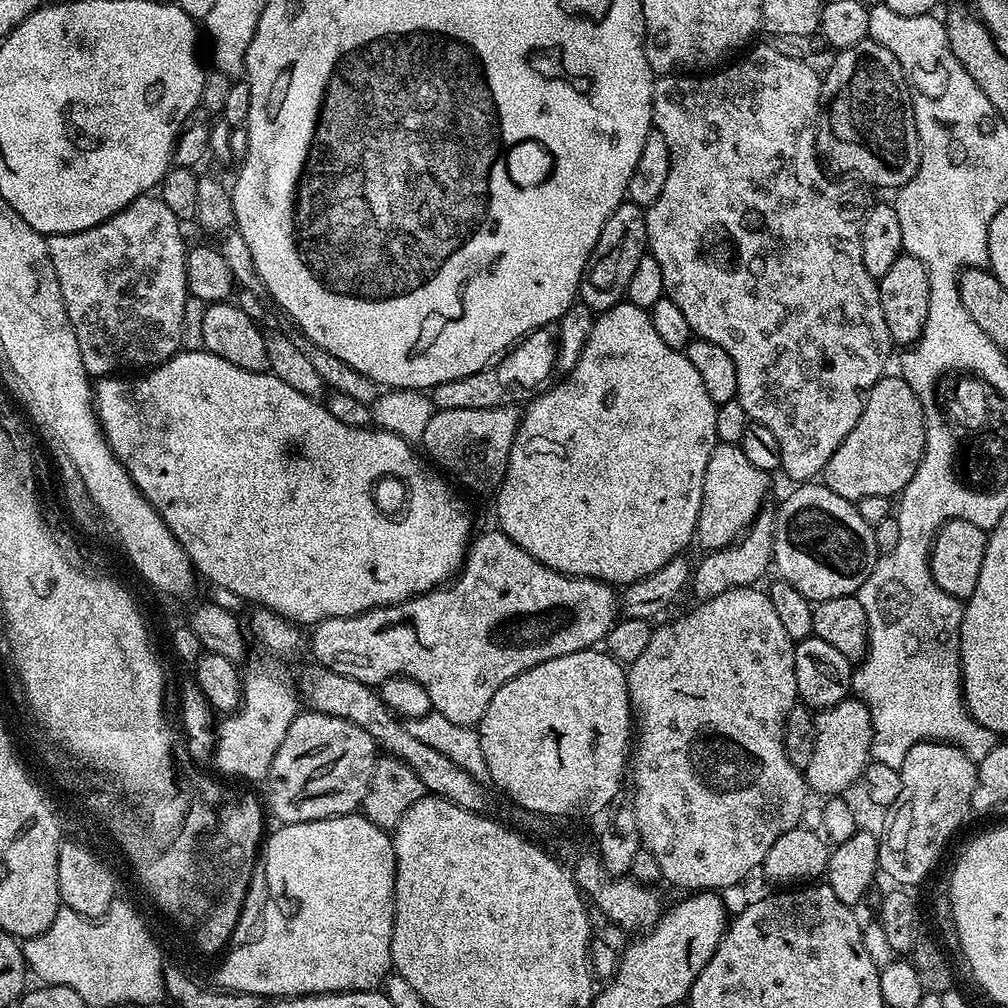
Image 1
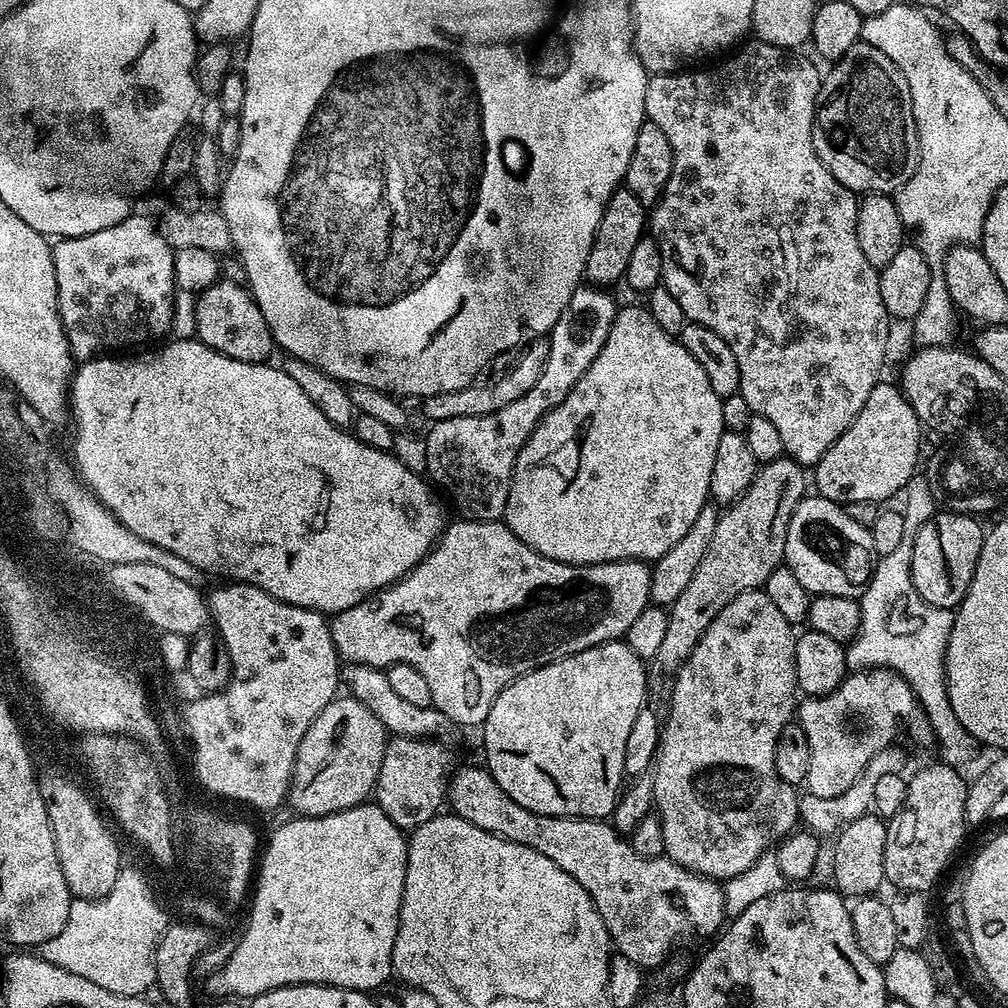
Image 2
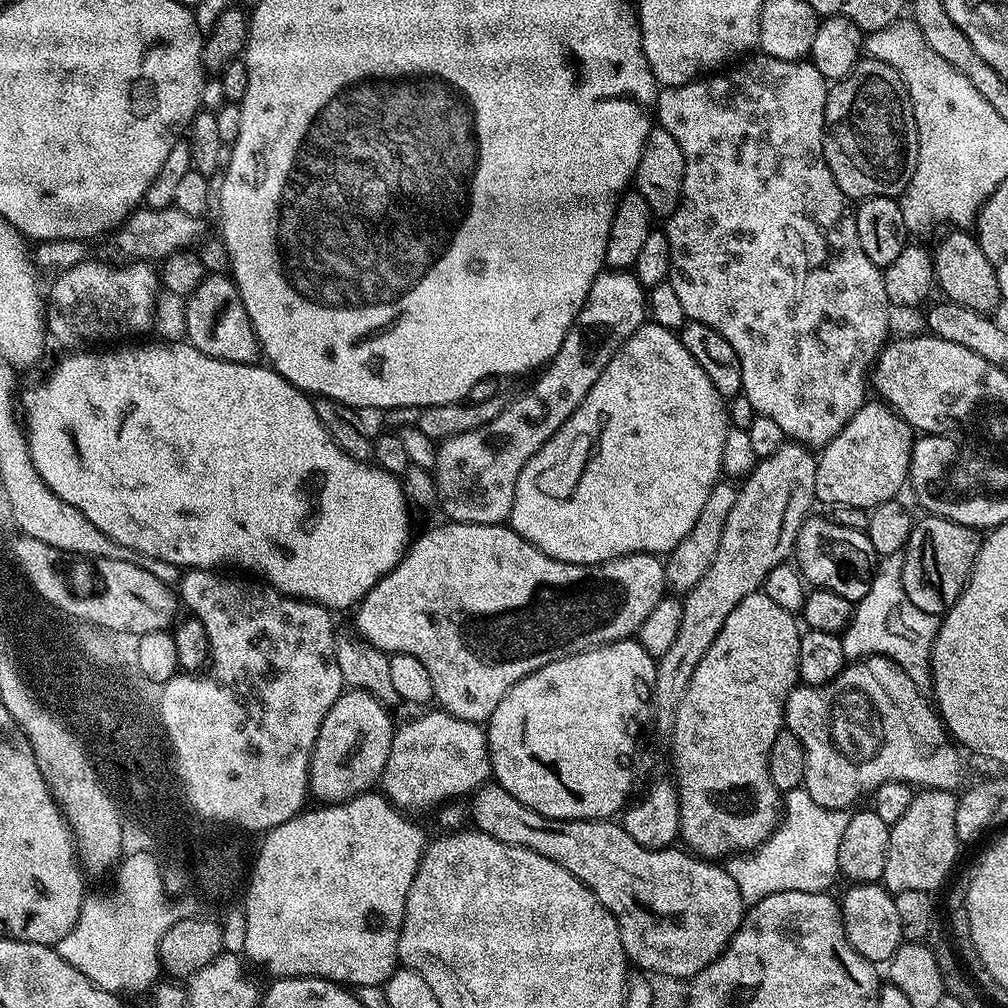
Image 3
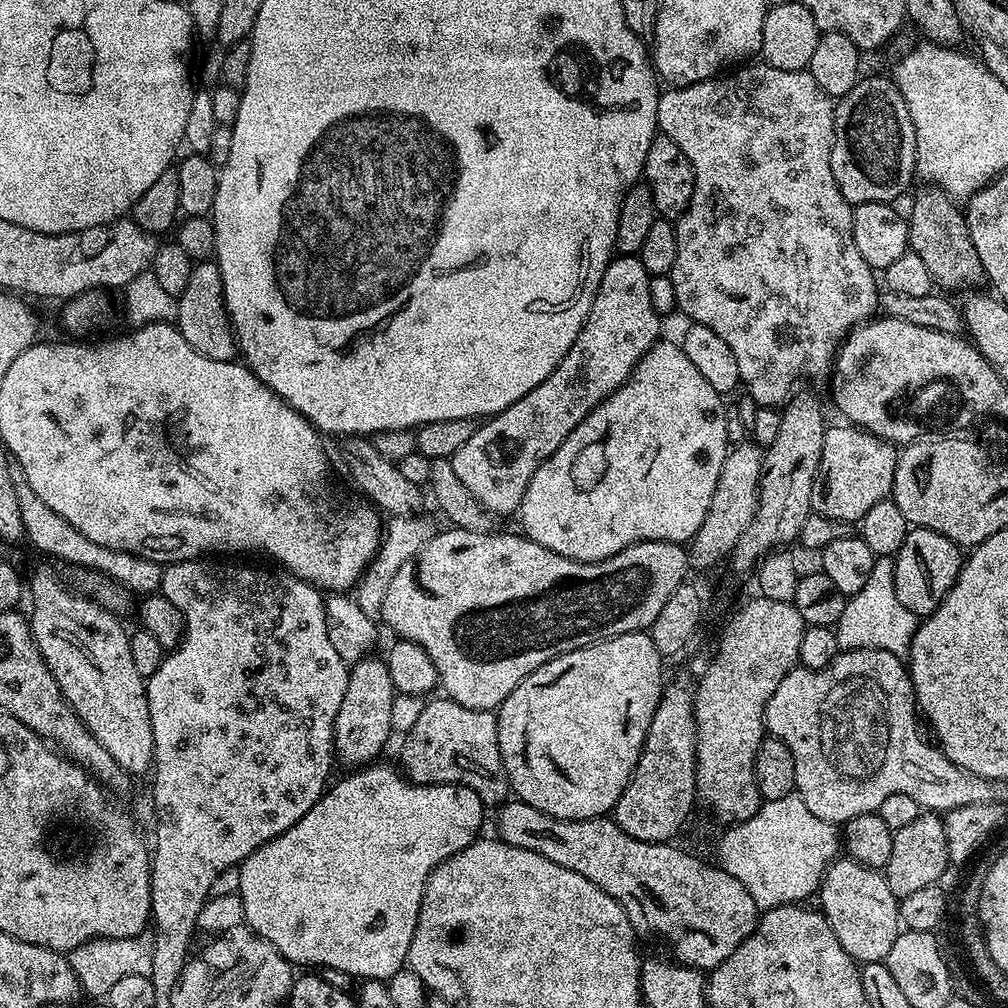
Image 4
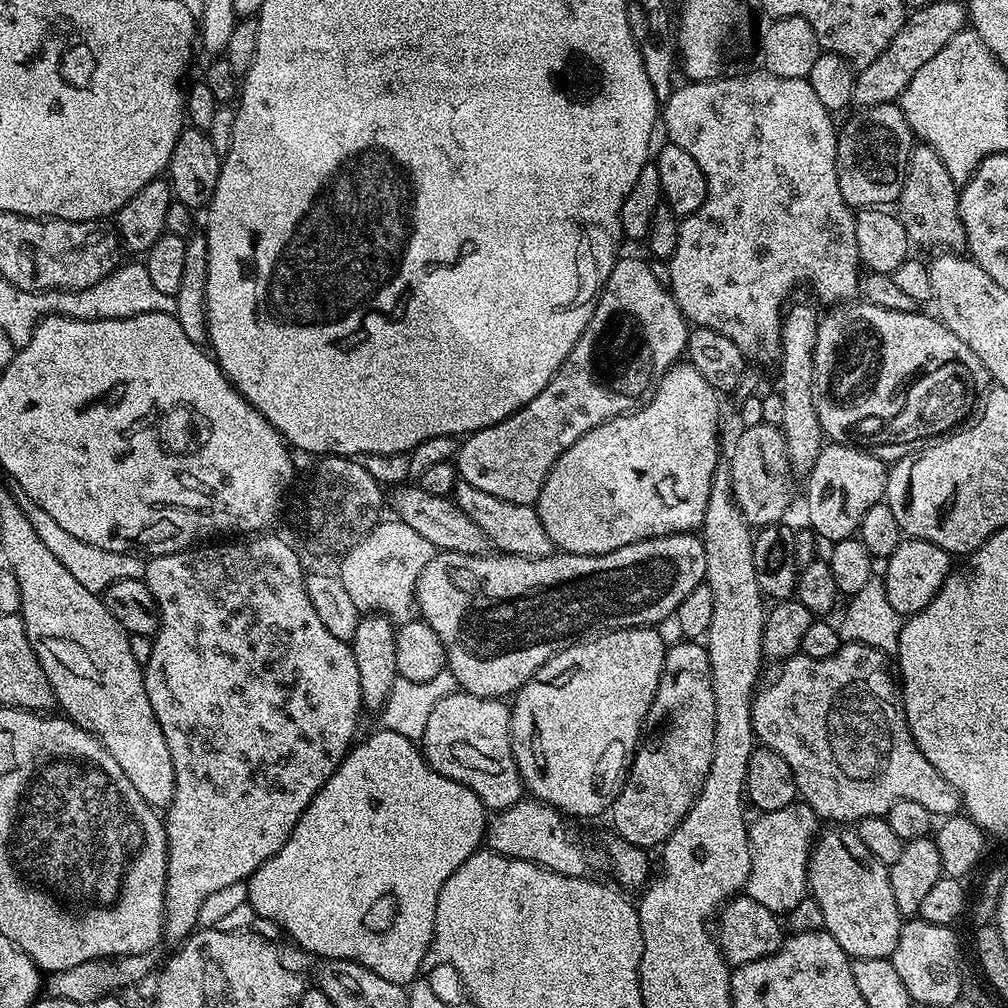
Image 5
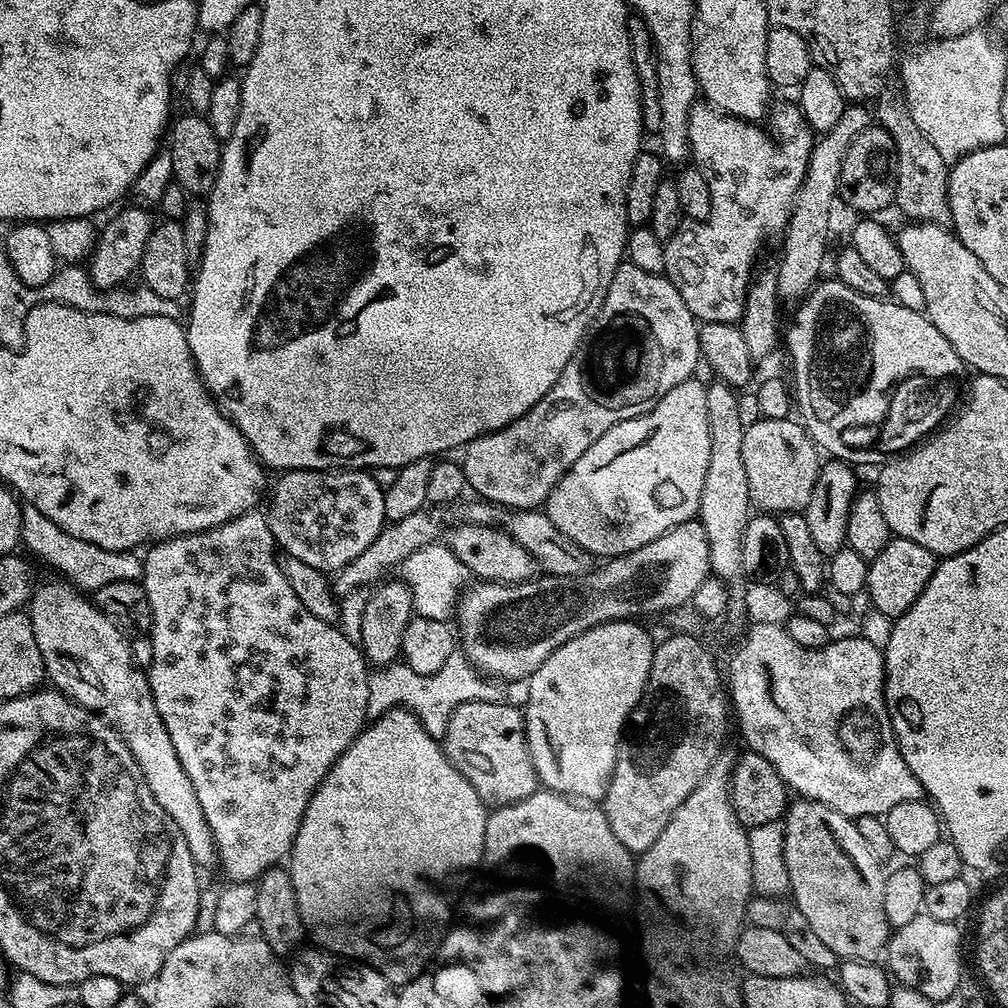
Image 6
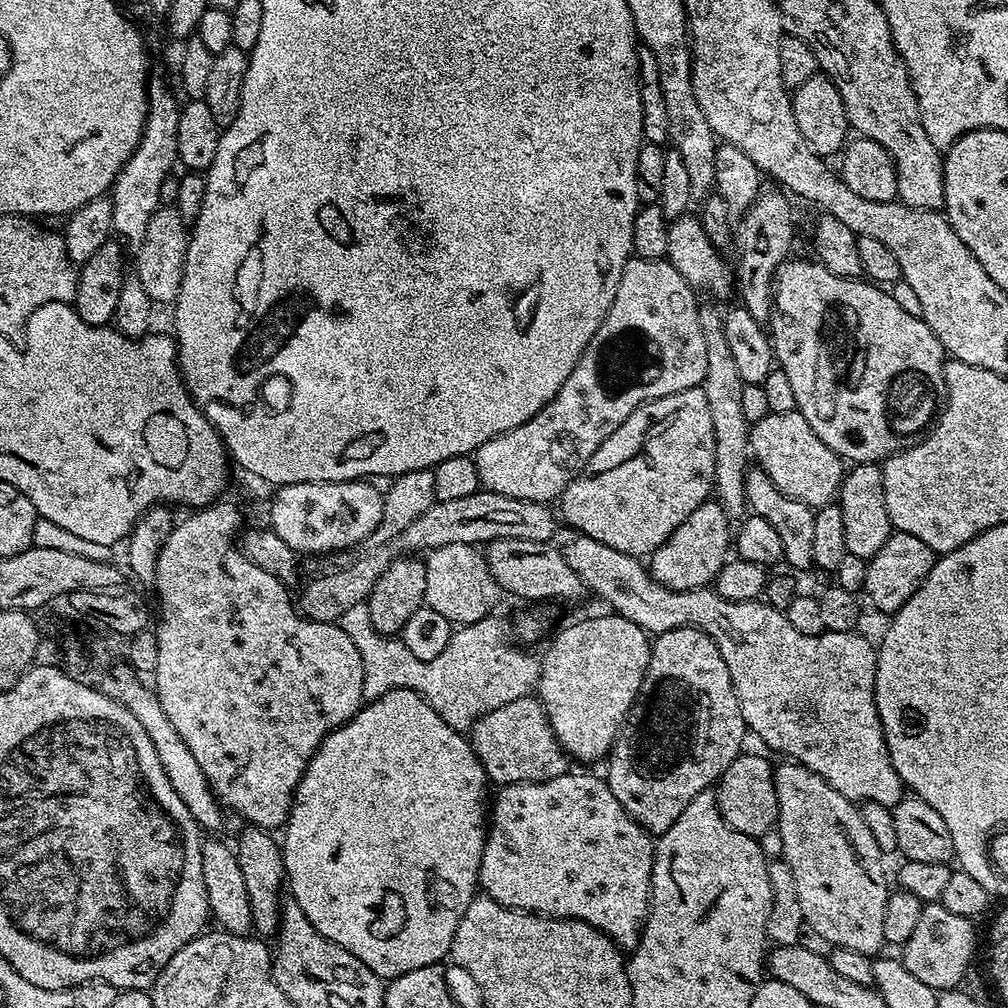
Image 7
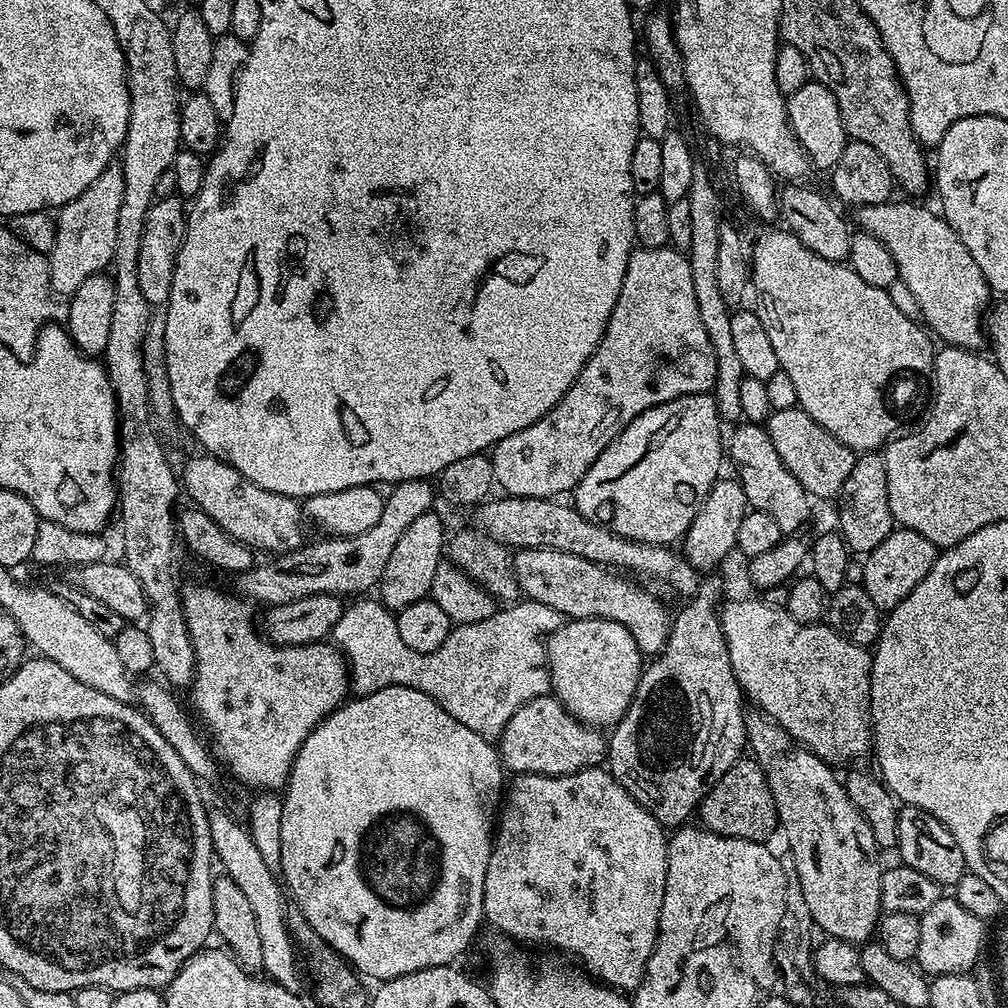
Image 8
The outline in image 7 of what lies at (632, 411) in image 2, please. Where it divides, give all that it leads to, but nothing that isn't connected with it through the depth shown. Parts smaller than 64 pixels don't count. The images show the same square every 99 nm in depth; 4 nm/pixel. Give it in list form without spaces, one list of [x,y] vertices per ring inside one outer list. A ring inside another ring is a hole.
[[[703,387],[691,388],[634,410],[566,486],[558,512],[569,529],[594,538],[594,542],[622,550],[622,554],[648,558],[713,495],[713,478],[710,402],[706,402]]]

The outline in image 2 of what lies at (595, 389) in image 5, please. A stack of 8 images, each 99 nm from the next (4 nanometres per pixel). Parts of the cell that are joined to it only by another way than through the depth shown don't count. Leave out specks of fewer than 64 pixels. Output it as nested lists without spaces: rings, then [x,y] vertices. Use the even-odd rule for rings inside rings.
[[[581,286],[572,295],[559,324],[552,328],[552,349],[542,378],[522,398],[502,406],[494,414],[474,418],[435,421],[423,437],[427,475],[433,485],[441,484],[470,520],[500,520],[512,485],[512,467],[522,446],[548,412],[557,408],[598,358],[608,335],[616,325],[618,305],[611,291],[600,286]]]

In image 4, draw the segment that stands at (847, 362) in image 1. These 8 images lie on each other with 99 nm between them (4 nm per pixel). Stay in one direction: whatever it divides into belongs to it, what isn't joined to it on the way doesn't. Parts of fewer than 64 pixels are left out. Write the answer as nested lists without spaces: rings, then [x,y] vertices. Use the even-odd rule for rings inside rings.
[[[763,62],[751,64],[744,66],[749,68],[741,67],[736,70],[741,72],[733,71],[731,74],[721,74],[697,84],[672,86],[661,91],[656,122],[659,131],[674,142],[678,142],[682,154],[690,158],[690,166],[694,166],[692,201],[686,214],[682,214],[679,220],[675,221],[678,258],[674,261],[671,277],[674,282],[676,307],[681,313],[684,311],[689,316],[687,319],[691,323],[710,326],[710,330],[714,330],[718,338],[726,341],[726,346],[730,346],[734,359],[738,362],[740,383],[746,389],[747,395],[754,398],[756,405],[761,408],[779,409],[788,403],[797,387],[795,384],[800,379],[824,381],[829,379],[844,337],[852,329],[860,327],[877,315],[880,292],[878,287],[876,288],[877,273],[866,262],[866,258],[858,254],[858,246],[854,246],[853,205],[849,204],[842,194],[838,182],[834,182],[834,170],[830,166],[832,135],[836,132],[833,97],[827,96],[822,86],[814,82],[812,73],[807,70],[803,72],[778,70]]]

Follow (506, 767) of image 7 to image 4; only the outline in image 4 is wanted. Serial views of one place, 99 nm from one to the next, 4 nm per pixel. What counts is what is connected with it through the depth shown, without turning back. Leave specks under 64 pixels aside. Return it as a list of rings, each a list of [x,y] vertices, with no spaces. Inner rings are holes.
[[[429,699],[418,722],[403,733],[399,767],[418,784],[461,784],[474,790],[486,806],[503,805],[510,789],[498,746],[496,712],[475,712],[453,700],[439,699]]]

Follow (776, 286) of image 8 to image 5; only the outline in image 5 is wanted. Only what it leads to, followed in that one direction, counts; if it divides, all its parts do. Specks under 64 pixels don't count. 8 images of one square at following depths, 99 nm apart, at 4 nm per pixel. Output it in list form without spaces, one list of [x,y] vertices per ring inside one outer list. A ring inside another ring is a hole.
[[[841,302],[827,311],[816,326],[812,393],[818,422],[829,441],[843,441],[847,426],[861,421],[866,414],[884,412],[884,416],[892,416],[900,408],[900,404],[892,404],[892,388],[900,384],[900,400],[904,400],[904,380],[912,380],[916,372],[928,372],[928,368],[936,368],[944,360],[960,360],[964,364],[968,392],[983,393],[984,383],[989,383],[988,371],[978,362],[974,350],[935,315],[923,316],[920,310],[882,310],[882,306],[863,302]],[[880,398],[884,400],[882,404],[892,404],[892,408],[880,408]]]

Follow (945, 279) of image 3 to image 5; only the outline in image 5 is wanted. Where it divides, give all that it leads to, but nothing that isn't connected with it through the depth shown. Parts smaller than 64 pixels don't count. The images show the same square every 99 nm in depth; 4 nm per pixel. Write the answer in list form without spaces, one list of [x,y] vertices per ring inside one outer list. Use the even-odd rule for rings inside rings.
[[[917,143],[908,156],[908,168],[904,172],[904,185],[898,201],[898,215],[906,230],[909,241],[920,248],[936,248],[939,244],[949,244],[949,249],[960,250],[968,243],[966,226],[960,217],[960,194],[954,178],[950,178],[950,170],[942,166],[942,158],[928,144]]]

